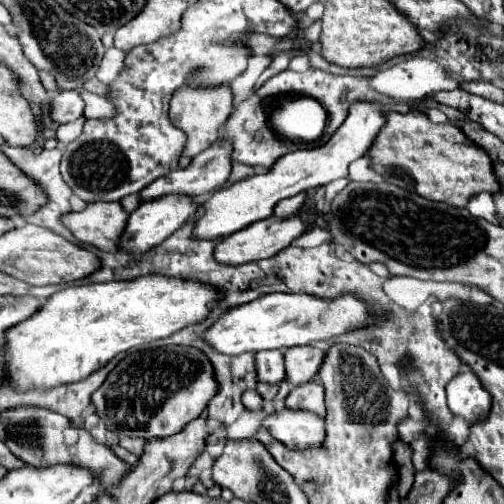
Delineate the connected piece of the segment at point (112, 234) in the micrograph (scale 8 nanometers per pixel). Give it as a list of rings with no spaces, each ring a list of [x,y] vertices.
[[[89,203],[81,213],[63,215],[63,223],[71,229],[71,233],[101,251],[117,251],[117,243],[125,231],[129,213],[121,207],[121,203]]]

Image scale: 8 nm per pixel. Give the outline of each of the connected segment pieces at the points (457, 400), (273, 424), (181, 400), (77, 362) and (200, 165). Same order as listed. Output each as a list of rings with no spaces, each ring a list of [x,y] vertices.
[[[473,371],[459,373],[447,385],[447,405],[453,415],[463,417],[469,425],[483,421],[491,409],[491,395]]]
[[[281,409],[261,423],[277,441],[285,443],[293,449],[305,449],[311,445],[321,443],[325,439],[325,423],[323,419],[317,419],[317,415],[309,411],[293,411],[293,409]]]
[[[167,345],[159,349],[143,349],[141,353],[131,353],[119,361],[107,381],[93,393],[93,405],[109,431],[149,441],[179,433],[207,409],[217,391],[219,383],[213,365],[203,351],[195,347]]]
[[[143,275],[131,281],[67,287],[51,295],[33,317],[7,331],[9,345],[3,355],[7,359],[9,379],[15,387],[23,391],[29,387],[49,389],[63,383],[81,381],[91,373],[95,373],[97,369],[105,367],[115,355],[123,351],[129,351],[143,343],[165,339],[189,325],[203,323],[211,311],[211,305],[221,299],[223,299],[221,291],[209,283],[201,283],[197,279],[167,277],[167,275]]]
[[[217,139],[209,149],[201,151],[199,155],[195,155],[187,169],[171,171],[169,175],[165,175],[165,177],[153,181],[149,187],[145,187],[145,191],[141,191],[143,201],[149,201],[149,199],[155,199],[155,197],[161,197],[161,195],[169,195],[169,193],[201,197],[201,195],[213,191],[217,185],[221,185],[221,183],[225,183],[229,179],[229,173],[231,173],[231,153],[233,153],[233,145],[227,139]]]

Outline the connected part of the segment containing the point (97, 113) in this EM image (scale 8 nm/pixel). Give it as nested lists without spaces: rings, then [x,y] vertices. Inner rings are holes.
[[[81,91],[81,99],[85,101],[85,117],[87,119],[101,119],[101,117],[115,115],[115,107],[107,97],[93,95],[89,91]]]

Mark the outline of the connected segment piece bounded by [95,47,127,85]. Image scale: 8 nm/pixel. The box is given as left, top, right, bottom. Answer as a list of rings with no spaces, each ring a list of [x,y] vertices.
[[[115,47],[107,49],[107,53],[105,53],[105,57],[103,57],[103,61],[101,61],[101,65],[99,65],[95,77],[97,77],[101,83],[105,83],[105,85],[107,85],[109,81],[113,81],[113,79],[121,73],[121,67],[123,67],[123,59],[125,59],[125,55],[127,55],[127,53],[117,51]]]

